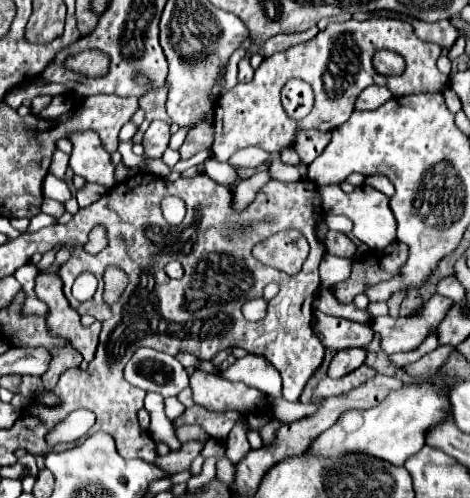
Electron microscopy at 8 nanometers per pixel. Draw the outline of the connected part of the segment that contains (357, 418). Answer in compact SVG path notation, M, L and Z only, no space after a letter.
M403 385L399 391L393 391L381 405L373 409L353 409L345 411L333 427L323 431L309 445L309 455L337 459L341 455L363 453L385 459L395 467L401 467L405 459L415 455L425 445L425 433L437 423L447 419L449 411L449 387L443 391L431 385Z

